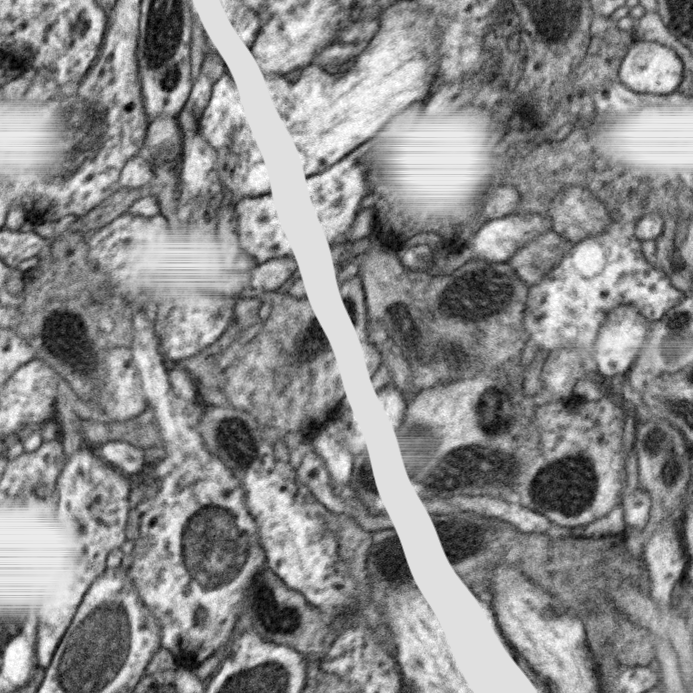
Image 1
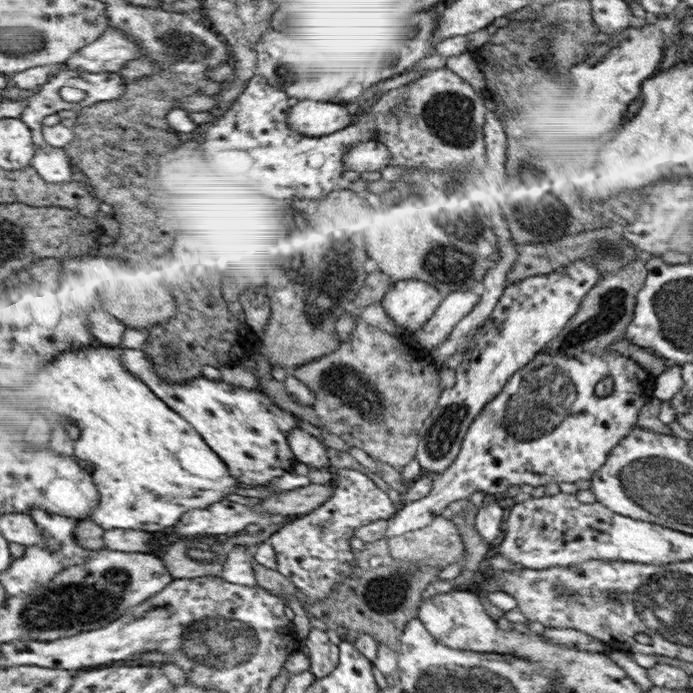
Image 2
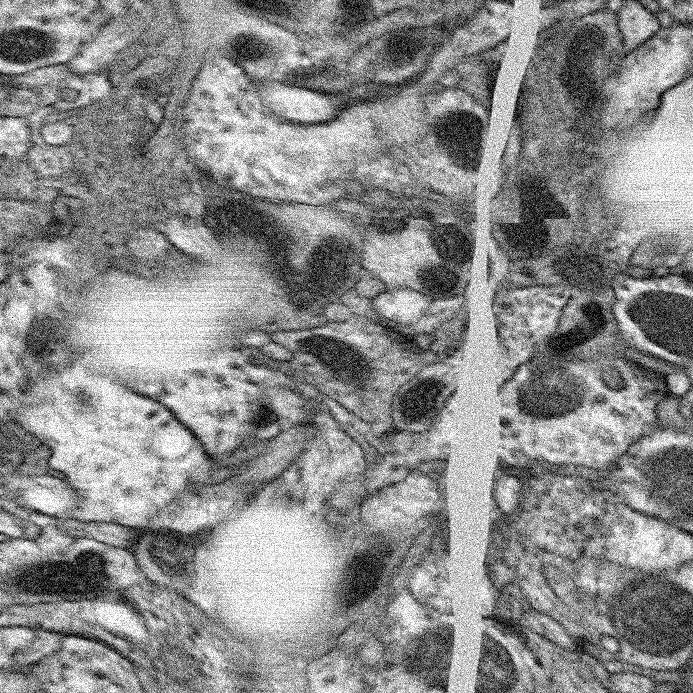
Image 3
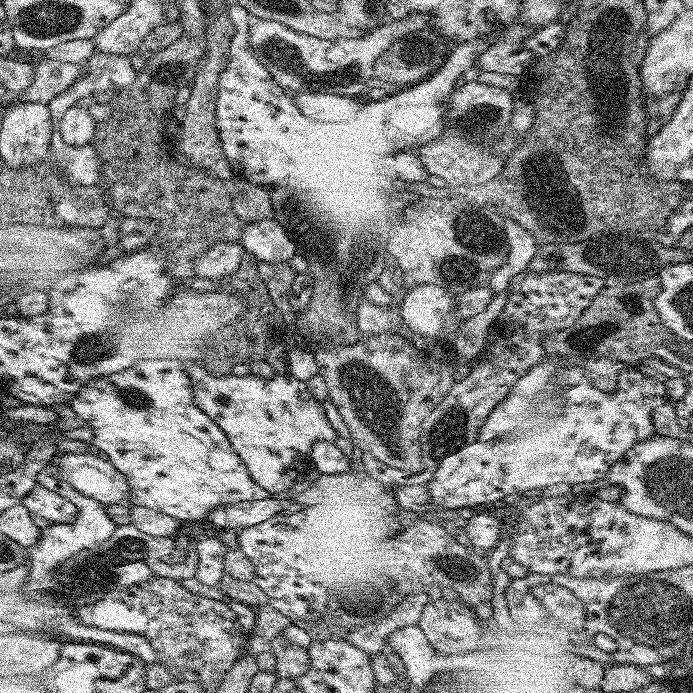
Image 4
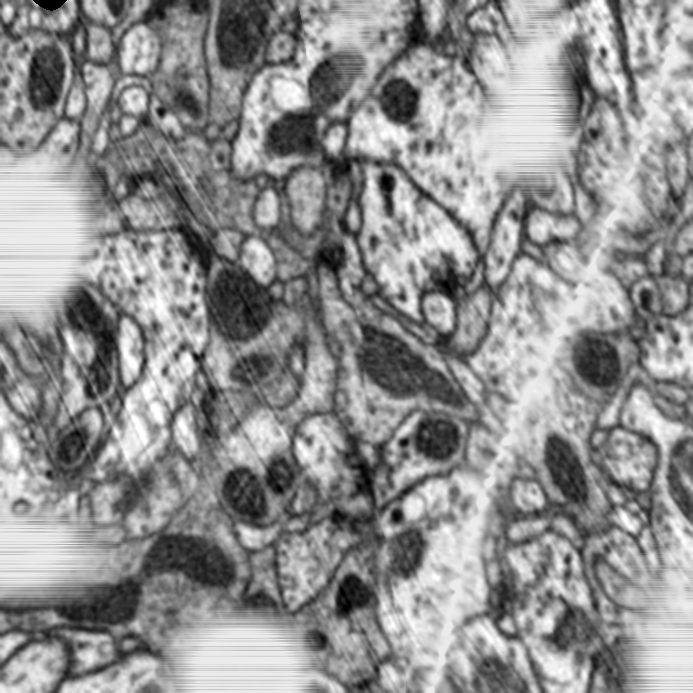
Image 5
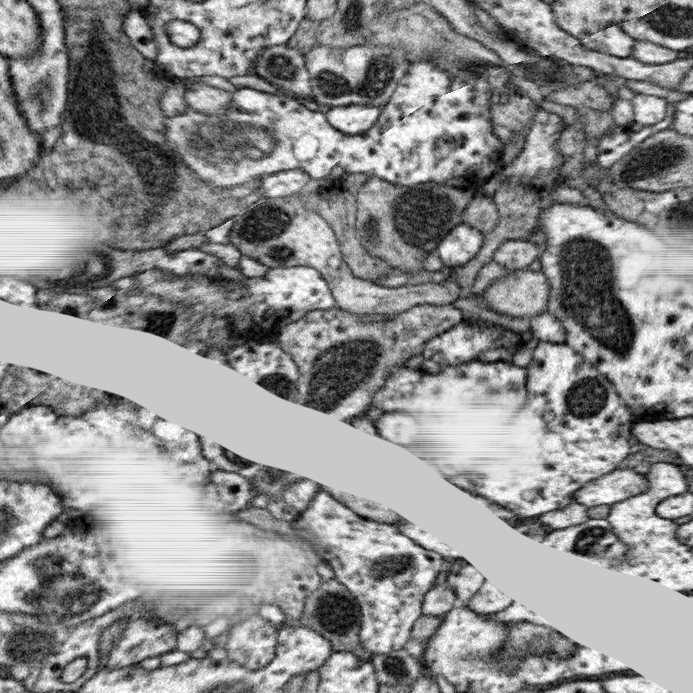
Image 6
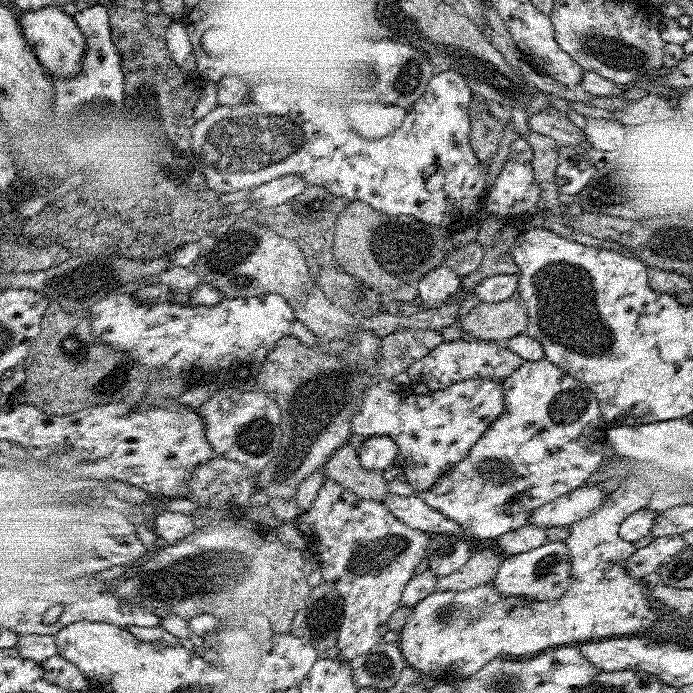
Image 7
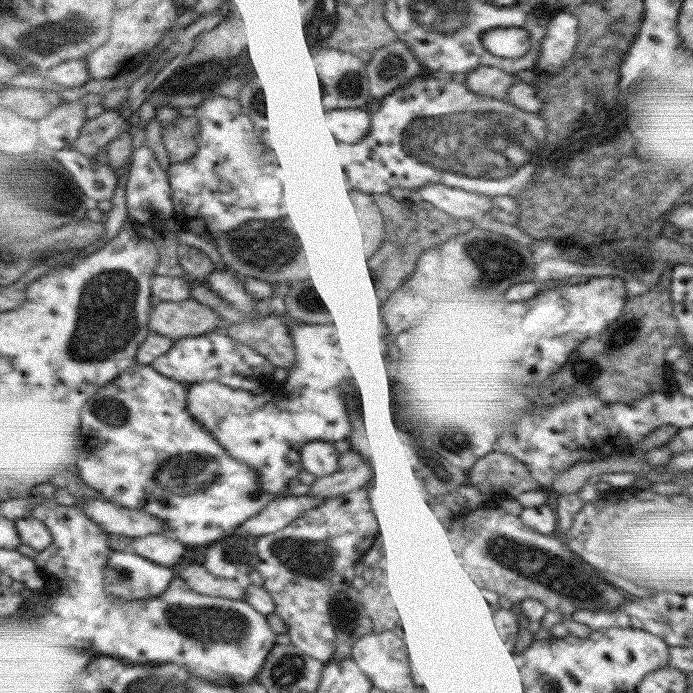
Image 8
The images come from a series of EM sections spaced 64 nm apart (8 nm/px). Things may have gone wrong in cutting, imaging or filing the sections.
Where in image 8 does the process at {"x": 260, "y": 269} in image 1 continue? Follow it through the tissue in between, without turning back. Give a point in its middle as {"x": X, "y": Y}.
{"x": 322, "y": 459}

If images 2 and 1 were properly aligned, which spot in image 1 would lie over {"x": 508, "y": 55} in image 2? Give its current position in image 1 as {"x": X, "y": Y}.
{"x": 608, "y": 571}

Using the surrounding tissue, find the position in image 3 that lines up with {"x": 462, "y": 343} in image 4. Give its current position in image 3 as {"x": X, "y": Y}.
{"x": 443, "y": 337}

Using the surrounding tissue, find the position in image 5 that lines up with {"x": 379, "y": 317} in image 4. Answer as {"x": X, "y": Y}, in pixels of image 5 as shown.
{"x": 319, "y": 381}

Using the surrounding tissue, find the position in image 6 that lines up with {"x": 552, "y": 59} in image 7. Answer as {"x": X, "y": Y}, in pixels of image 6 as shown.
{"x": 549, "y": 44}

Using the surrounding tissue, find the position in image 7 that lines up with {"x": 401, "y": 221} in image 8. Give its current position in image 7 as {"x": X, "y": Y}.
{"x": 313, "y": 222}

